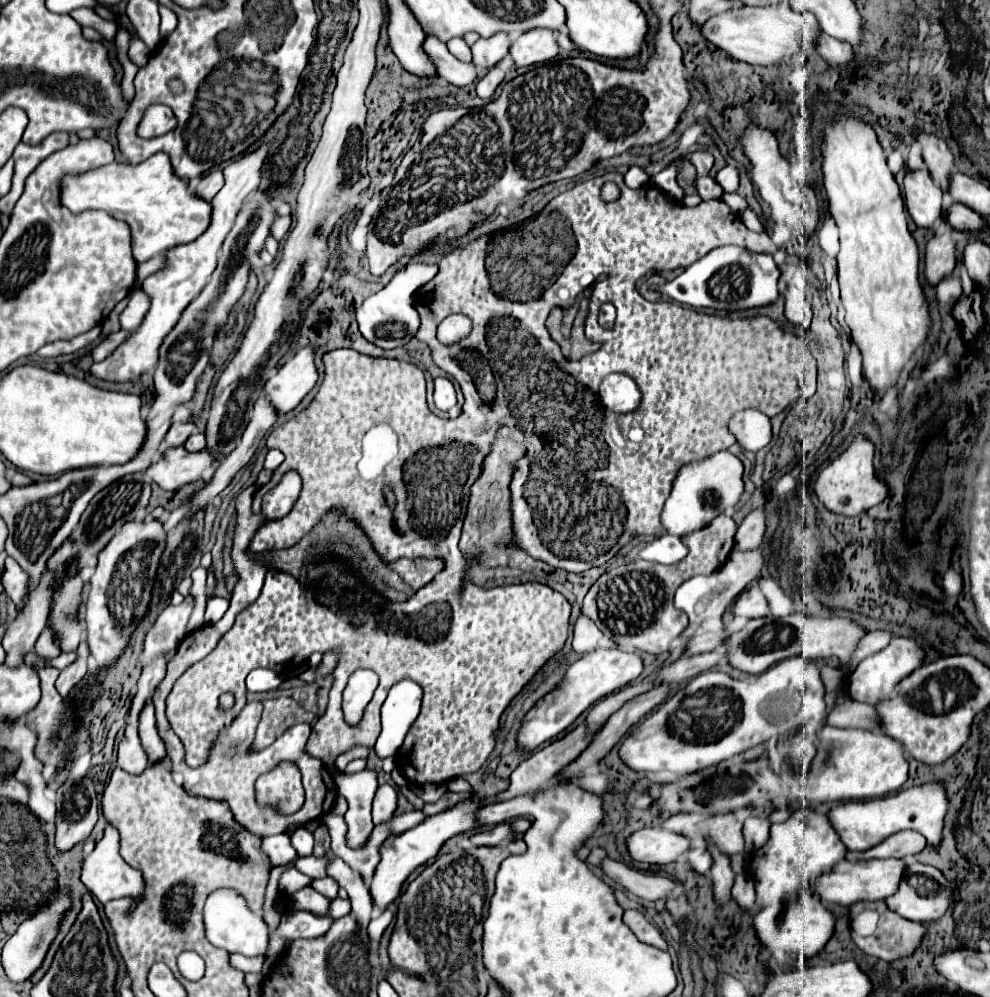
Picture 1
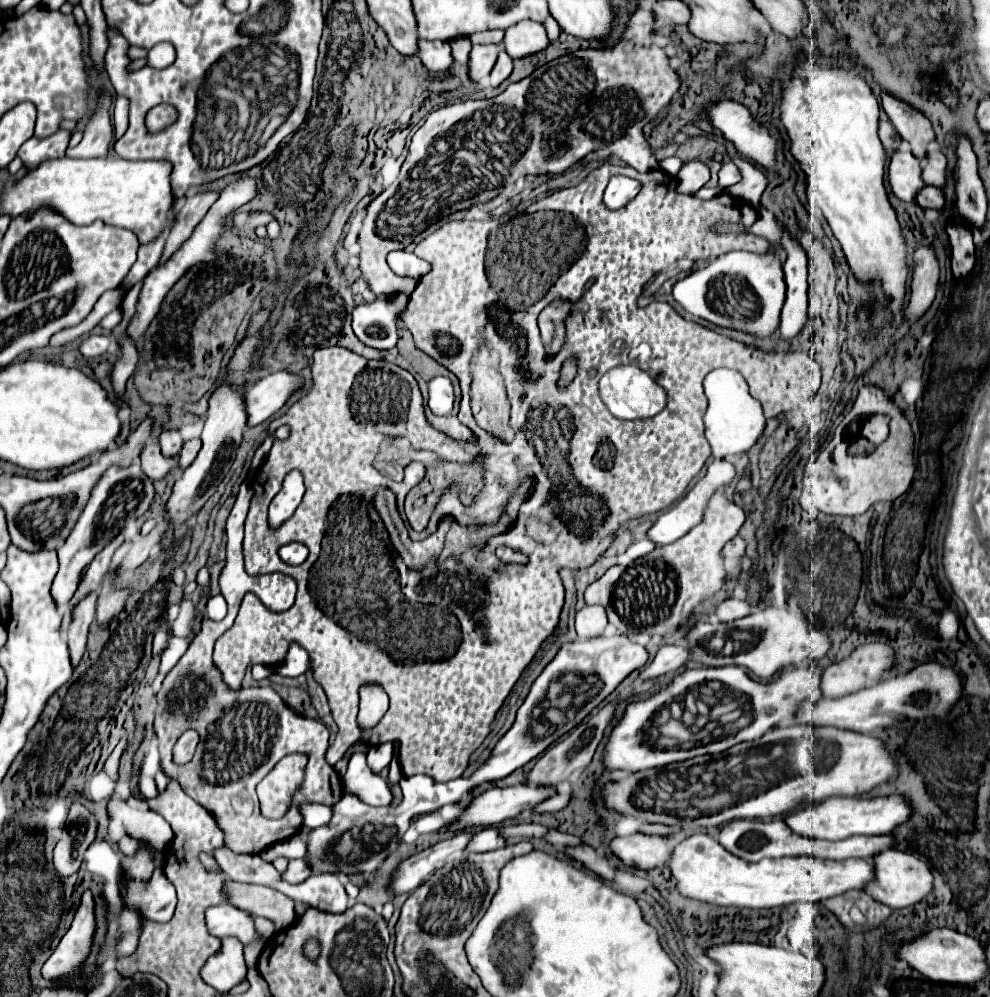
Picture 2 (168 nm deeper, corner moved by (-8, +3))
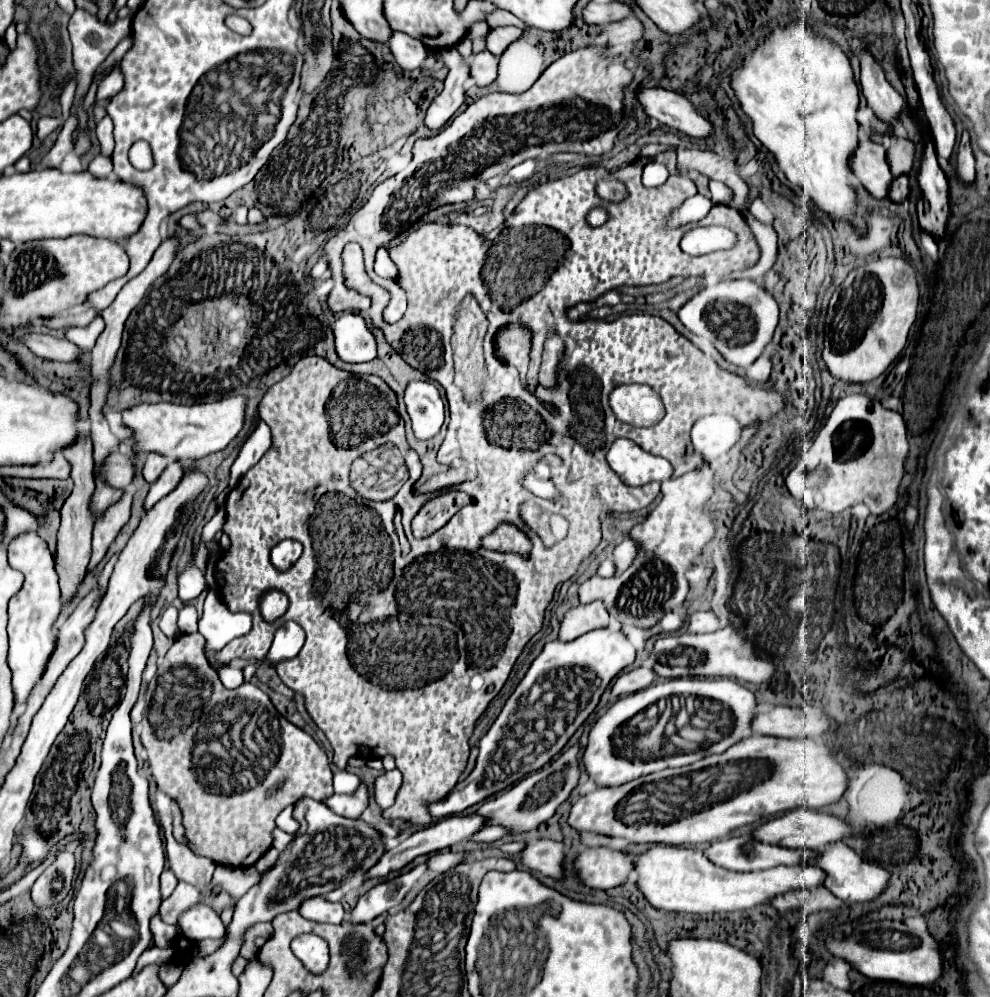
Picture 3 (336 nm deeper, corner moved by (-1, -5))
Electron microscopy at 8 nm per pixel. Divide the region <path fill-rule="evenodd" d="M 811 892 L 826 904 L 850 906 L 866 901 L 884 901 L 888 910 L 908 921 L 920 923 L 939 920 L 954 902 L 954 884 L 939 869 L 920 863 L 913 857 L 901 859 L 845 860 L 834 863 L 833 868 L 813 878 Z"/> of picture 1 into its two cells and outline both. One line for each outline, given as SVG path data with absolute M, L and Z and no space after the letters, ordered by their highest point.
M908 857L905 862L903 878L894 895L885 898L885 905L888 910L908 921L924 923L939 920L954 902L954 884L950 883L939 869L920 863L913 857Z
M870 859L845 860L834 863L833 868L813 878L811 892L816 899L826 904L850 906L853 903L866 901L884 901L887 896L894 895L901 878L903 878L905 860Z

